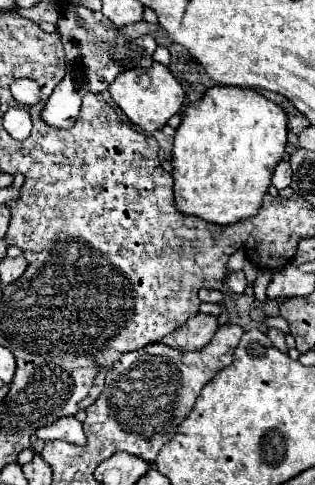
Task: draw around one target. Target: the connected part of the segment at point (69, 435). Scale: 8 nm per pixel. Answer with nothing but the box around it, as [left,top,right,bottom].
[35,417,85,445]

